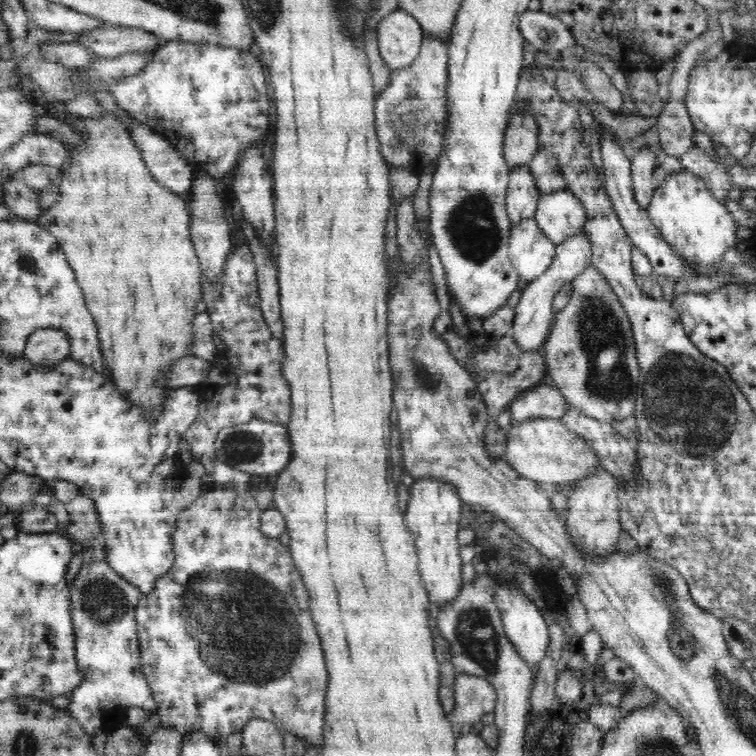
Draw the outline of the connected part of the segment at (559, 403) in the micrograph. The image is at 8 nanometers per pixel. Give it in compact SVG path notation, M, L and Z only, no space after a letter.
M532 386L522 392L508 410L512 416L512 423L518 425L537 416L544 418L561 419L570 403L567 402L560 389L555 386Z

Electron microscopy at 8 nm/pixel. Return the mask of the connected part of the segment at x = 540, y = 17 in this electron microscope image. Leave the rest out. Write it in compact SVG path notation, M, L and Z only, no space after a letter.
M524 11L519 27L526 43L535 50L561 53L575 46L575 40L567 26L557 17L544 12Z

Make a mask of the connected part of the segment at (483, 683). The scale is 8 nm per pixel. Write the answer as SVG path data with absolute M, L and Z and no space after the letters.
M458 674L452 686L454 708L447 716L454 733L460 726L467 726L482 720L488 712L495 712L497 692L485 678Z

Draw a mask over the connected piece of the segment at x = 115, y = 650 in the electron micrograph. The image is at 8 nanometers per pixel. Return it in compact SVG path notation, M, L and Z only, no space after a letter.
M105 559L90 562L79 572L73 582L67 584L76 635L74 654L83 677L80 686L64 696L69 699L66 710L93 737L98 730L102 730L102 724L94 726L94 722L90 722L88 710L92 702L96 704L96 708L100 708L100 704L106 704L108 700L124 706L140 706L148 715L154 714L157 704L140 664L135 608L143 597L143 592L112 571Z

